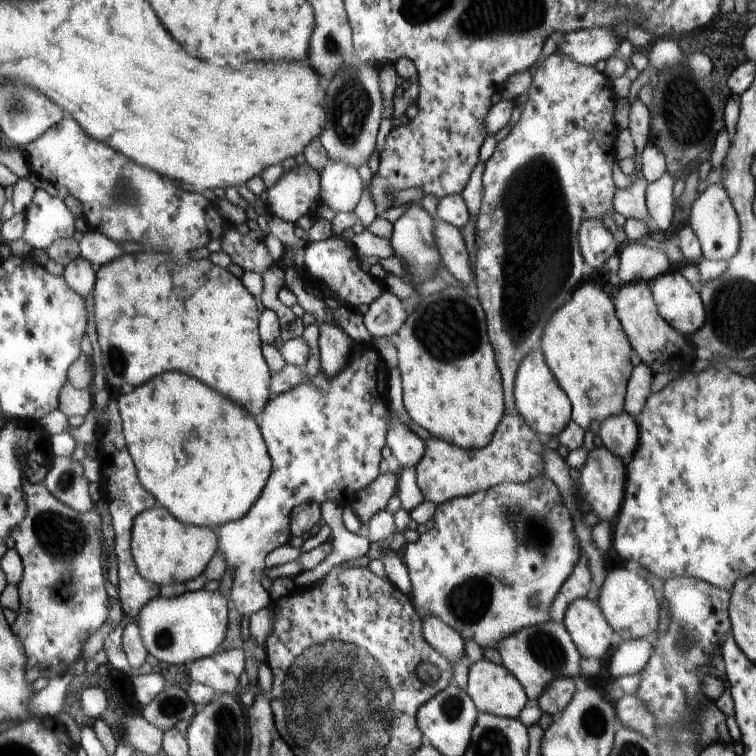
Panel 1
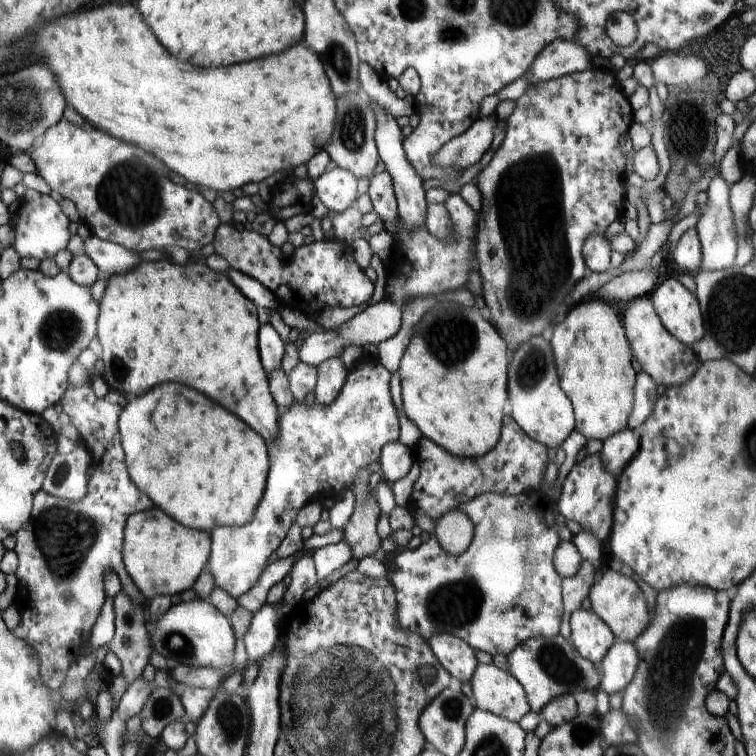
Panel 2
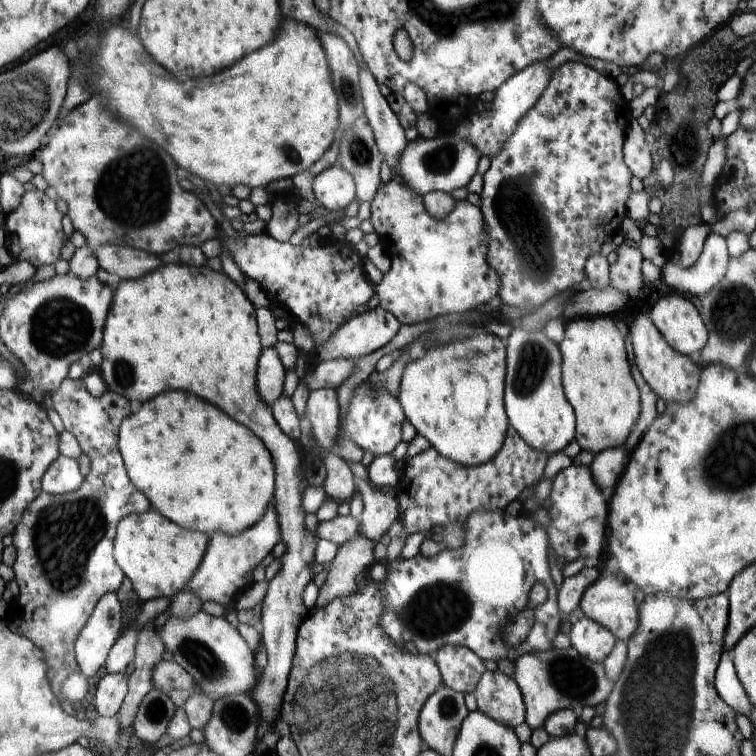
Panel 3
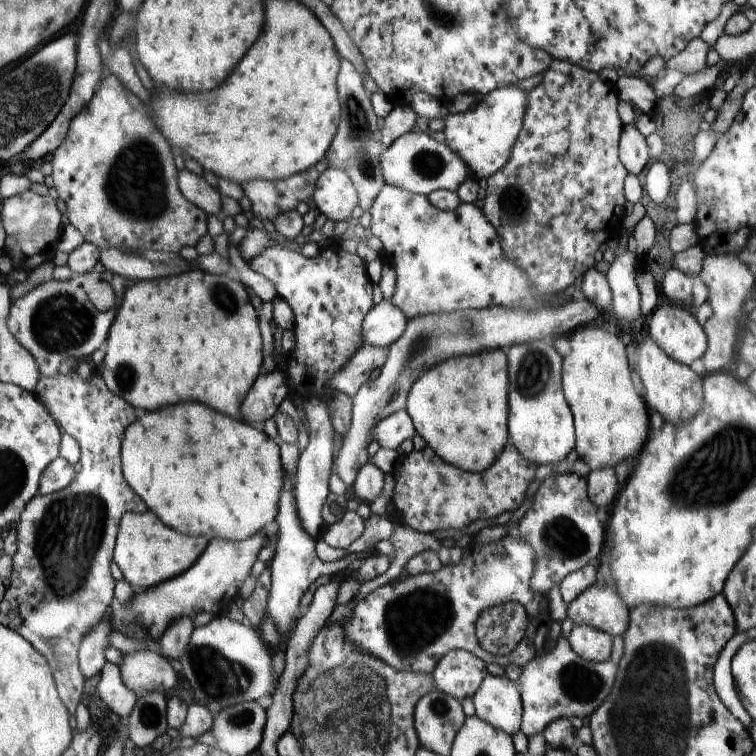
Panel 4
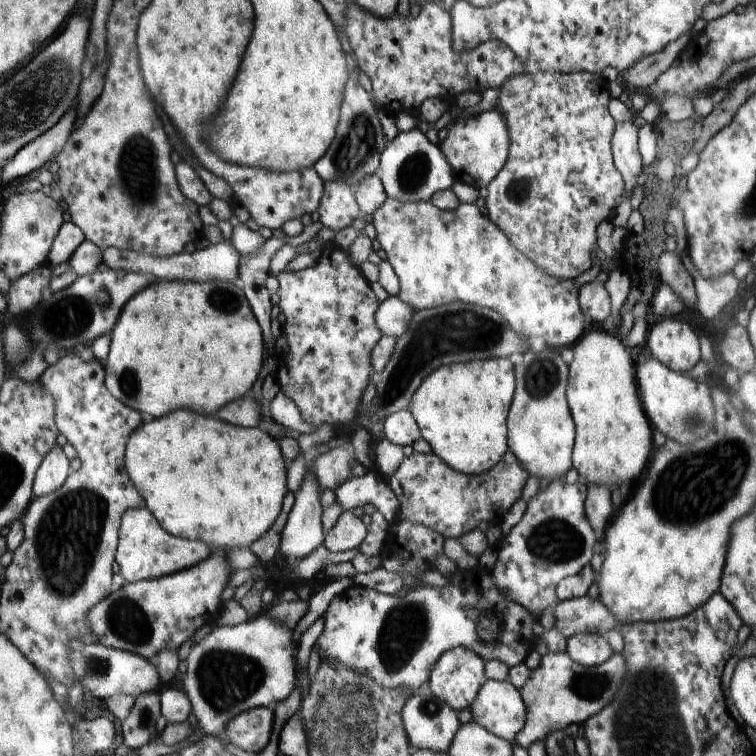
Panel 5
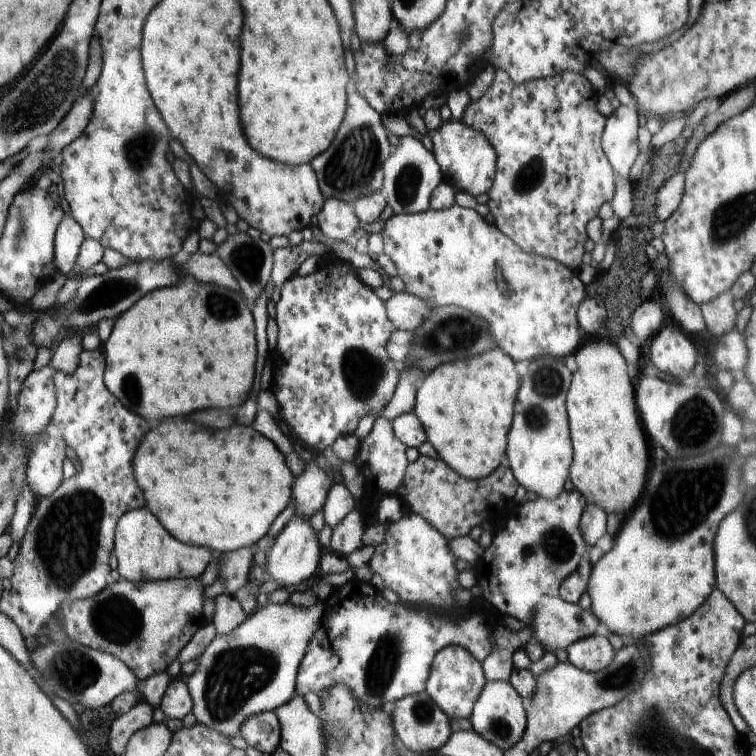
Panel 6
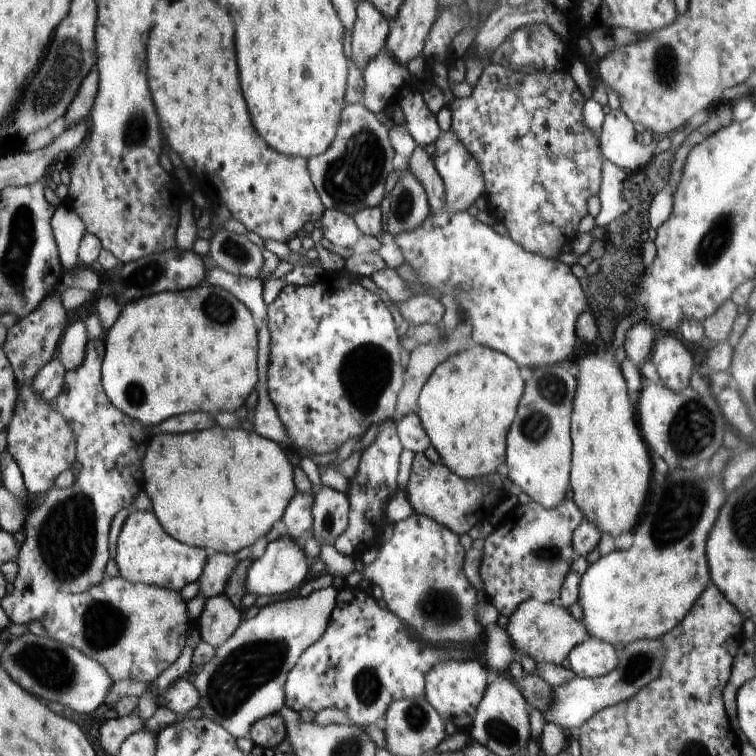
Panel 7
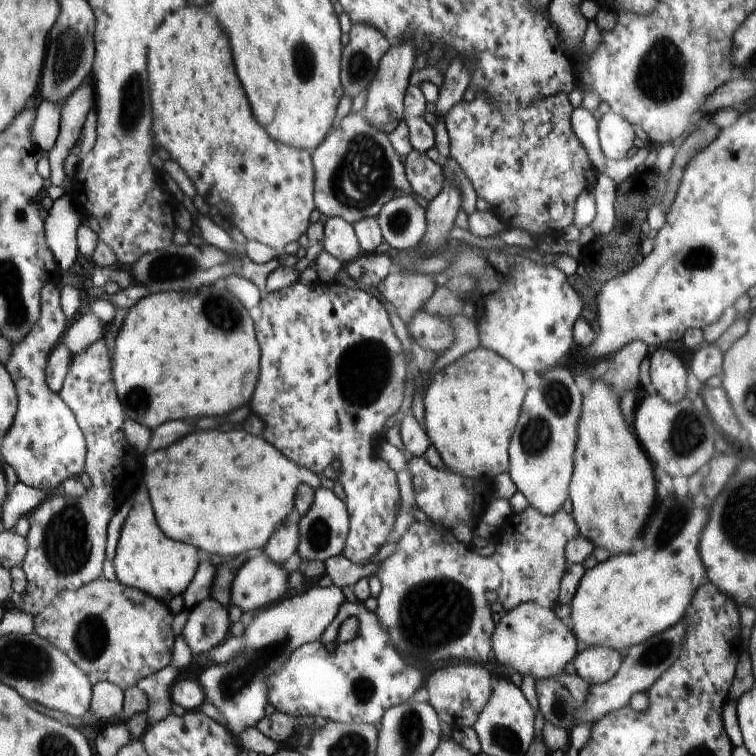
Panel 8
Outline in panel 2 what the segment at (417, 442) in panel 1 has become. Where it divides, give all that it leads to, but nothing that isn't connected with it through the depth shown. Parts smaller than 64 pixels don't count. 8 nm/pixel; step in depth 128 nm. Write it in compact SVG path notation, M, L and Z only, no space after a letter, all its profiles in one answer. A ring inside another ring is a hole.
M400 440L388 442L383 448L383 458L379 461L383 481L391 486L400 478L404 478L412 468L414 463L412 448L402 444Z

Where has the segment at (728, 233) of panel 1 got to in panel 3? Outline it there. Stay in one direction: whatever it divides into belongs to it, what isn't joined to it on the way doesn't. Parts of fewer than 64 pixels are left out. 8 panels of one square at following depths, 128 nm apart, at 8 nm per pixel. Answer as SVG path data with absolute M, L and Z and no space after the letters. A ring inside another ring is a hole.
M711 232L698 261L691 268L684 269L679 262L668 261L661 268L662 278L671 291L700 299L724 277L730 257L726 238Z

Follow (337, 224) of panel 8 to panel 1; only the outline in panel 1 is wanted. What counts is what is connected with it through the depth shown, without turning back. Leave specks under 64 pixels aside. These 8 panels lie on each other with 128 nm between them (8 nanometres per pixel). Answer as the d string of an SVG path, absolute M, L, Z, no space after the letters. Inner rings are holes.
M331 162L322 172L323 197L325 207L336 214L340 212L352 213L356 202L362 194L362 180L351 165L344 162Z

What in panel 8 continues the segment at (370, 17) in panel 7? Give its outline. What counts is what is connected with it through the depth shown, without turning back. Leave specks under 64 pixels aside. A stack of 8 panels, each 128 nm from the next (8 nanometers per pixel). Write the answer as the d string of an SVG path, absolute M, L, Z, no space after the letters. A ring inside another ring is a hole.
M354 24L343 50L344 96L354 100L364 93L378 74L379 62L390 48L390 40L379 30Z

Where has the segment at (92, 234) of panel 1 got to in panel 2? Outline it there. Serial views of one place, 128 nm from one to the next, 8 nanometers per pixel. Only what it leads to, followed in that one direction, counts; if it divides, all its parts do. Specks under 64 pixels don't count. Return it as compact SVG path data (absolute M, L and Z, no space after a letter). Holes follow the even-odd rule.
M93 235L84 242L83 252L94 262L104 278L112 274L126 274L140 262L138 253Z

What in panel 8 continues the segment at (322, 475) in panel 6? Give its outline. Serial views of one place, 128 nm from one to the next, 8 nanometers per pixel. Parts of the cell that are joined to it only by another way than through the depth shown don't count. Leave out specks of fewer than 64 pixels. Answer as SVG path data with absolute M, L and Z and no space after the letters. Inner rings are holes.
M288 520L284 523L284 528L276 530L267 548L263 548L263 551L273 563L283 565L290 556L296 554L298 541L299 523Z

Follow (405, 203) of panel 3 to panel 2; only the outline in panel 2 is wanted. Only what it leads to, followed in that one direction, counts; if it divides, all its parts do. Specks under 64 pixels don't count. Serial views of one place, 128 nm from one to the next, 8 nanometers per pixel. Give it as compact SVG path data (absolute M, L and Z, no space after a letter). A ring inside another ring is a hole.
M453 193L446 198L444 208L449 212L454 232L458 236L456 244L444 244L444 240L432 236L425 223L420 224L420 228L404 228L400 224L400 219L396 222L398 240L402 240L402 244L395 244L395 251L401 249L407 258L402 260L400 266L392 264L387 266L384 297L398 304L400 308L404 306L404 302L408 302L408 298L420 298L420 296L430 296L430 294L443 295L444 292L465 288L470 270L476 269L476 232L478 232L479 222L476 220L476 212L464 202L459 194Z

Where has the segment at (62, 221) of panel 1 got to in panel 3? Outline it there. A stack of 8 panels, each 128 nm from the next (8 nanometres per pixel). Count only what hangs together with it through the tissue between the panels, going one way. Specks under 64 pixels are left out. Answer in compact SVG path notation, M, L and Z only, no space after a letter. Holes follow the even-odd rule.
M30 190L22 196L19 208L7 215L4 227L8 230L7 249L13 261L24 260L30 262L34 269L44 264L55 264L61 258L61 249L67 239L62 227L64 215L58 212L55 201L45 192Z

